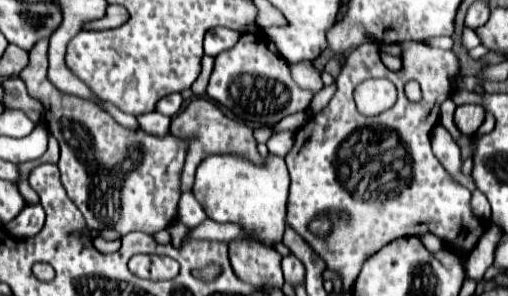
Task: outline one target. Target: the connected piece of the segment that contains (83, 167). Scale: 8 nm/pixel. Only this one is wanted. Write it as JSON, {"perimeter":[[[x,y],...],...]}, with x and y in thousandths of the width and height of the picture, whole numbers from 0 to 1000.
{"perimeter":[[[85,125],[69,145],[69,159],[57,172],[57,220],[41,240],[37,260],[53,287],[53,307],[61,314],[61,328],[89,348],[96,443],[116,476],[116,497],[120,497],[120,537],[116,537],[120,618],[132,659],[140,666],[140,679],[163,720],[171,767],[226,774],[238,794],[258,787],[258,780],[305,787],[305,780],[325,774],[333,753],[348,740],[348,679],[356,659],[352,652],[352,578],[360,564],[368,483],[360,470],[344,470],[337,449],[329,456],[329,470],[305,470],[301,456],[289,456],[285,443],[266,449],[234,422],[195,355],[163,341],[144,321],[128,321],[116,301],[108,301],[93,267],[93,213],[96,213],[93,159],[96,159],[96,125]]]}

